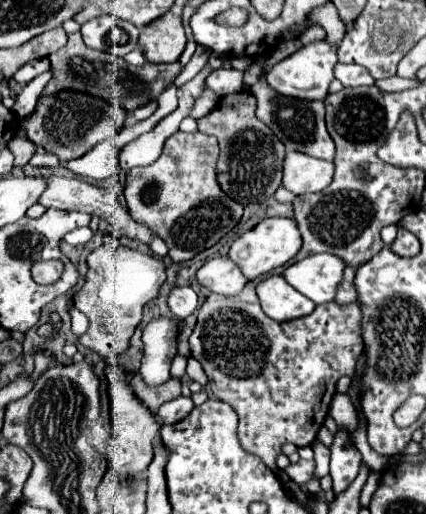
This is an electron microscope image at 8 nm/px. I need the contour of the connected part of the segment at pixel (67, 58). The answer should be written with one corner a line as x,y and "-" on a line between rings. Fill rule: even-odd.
71,33
65,47
61,47
57,53
49,55
51,67
53,67
53,79
47,83
43,93
55,93
57,89
75,89
75,91
87,91
97,97
105,97
109,103
125,105
125,109
131,113
133,109
149,103
151,99
159,97
161,91
175,81
175,77
181,73
179,63
145,63
141,67
129,65
125,59
113,57
105,51
93,51
89,49
81,33

